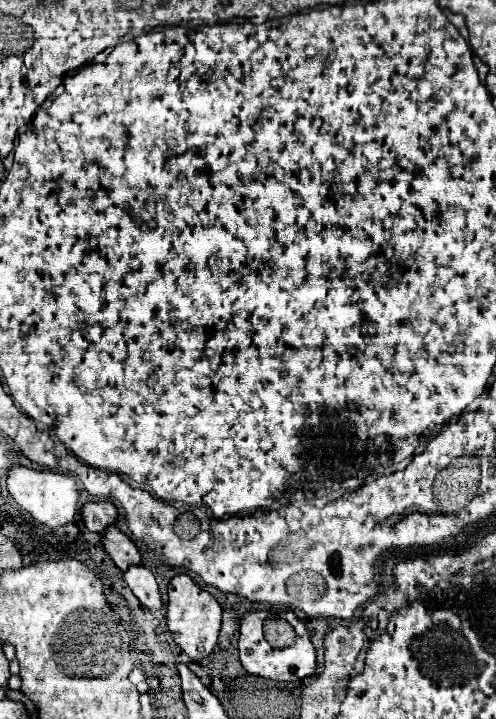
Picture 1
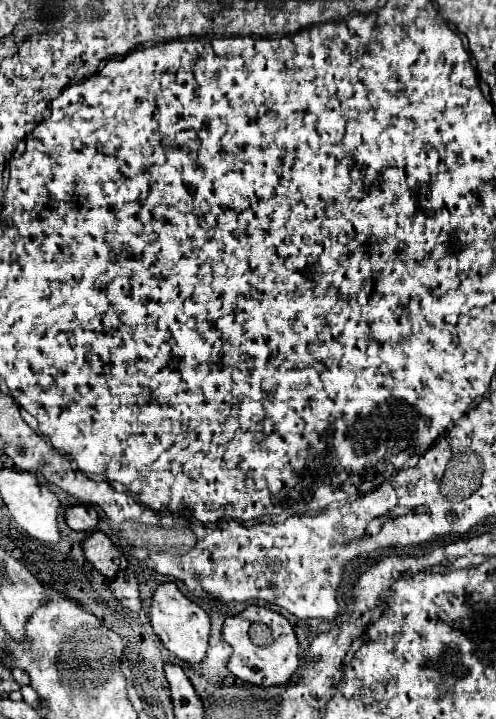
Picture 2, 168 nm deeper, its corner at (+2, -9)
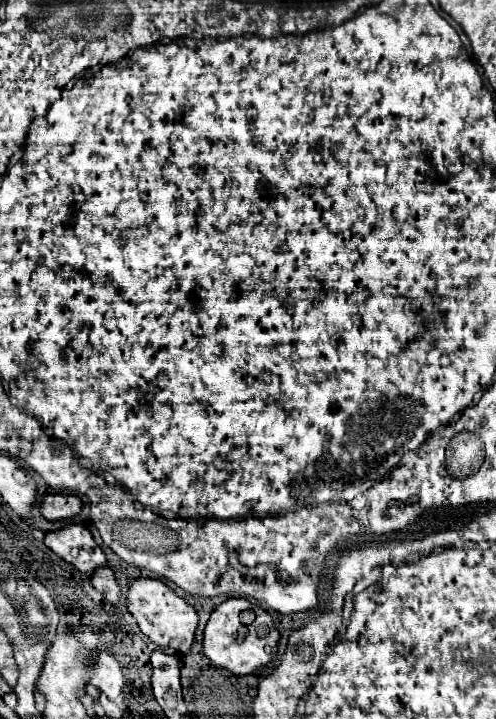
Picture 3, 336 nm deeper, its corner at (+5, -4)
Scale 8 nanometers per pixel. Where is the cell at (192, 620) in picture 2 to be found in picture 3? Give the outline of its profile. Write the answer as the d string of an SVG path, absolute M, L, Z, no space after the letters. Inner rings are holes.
M137 578L127 590L127 610L133 614L139 630L151 638L159 648L173 648L181 654L189 652L195 640L195 628L199 622L197 612L183 598L179 598L169 586L153 578Z

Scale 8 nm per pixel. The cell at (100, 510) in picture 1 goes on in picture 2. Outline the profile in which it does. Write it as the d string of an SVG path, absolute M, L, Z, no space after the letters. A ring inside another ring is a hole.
M74 505L66 511L66 523L70 525L70 529L74 531L96 531L98 529L98 511L90 505Z

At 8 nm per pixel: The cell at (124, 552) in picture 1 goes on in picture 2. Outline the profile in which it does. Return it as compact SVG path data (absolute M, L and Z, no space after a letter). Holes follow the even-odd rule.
M94 531L84 541L84 555L102 575L110 579L114 579L118 571L128 569L128 559L124 557L124 553L102 531Z

